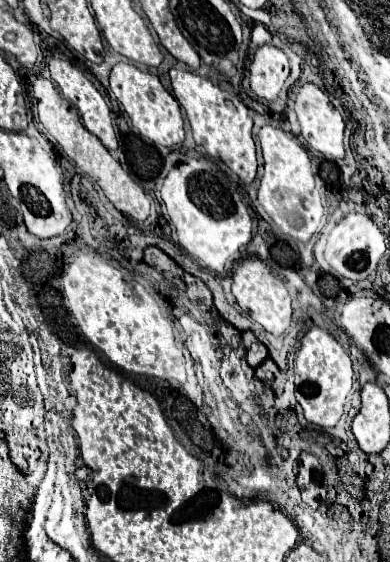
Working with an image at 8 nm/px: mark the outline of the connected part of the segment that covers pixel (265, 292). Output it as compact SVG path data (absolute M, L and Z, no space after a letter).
M244 259L240 261L232 271L232 293L242 307L242 311L248 311L248 315L260 323L268 333L282 335L290 327L292 321L292 305L290 305L290 293L282 279L274 277L270 267L262 263L260 259Z

